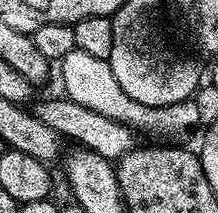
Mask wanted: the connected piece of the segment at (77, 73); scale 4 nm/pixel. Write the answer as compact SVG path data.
M75 49L66 52L66 56L58 64L58 70L60 82L64 85L63 93L74 100L74 104L82 104L82 108L90 108L101 116L110 116L110 120L118 120L118 124L126 124L141 135L184 134L201 125L198 104L194 100L165 106L147 106L126 96L126 92L122 92L122 84L118 84L114 72L110 72L110 64L106 58L90 56Z

